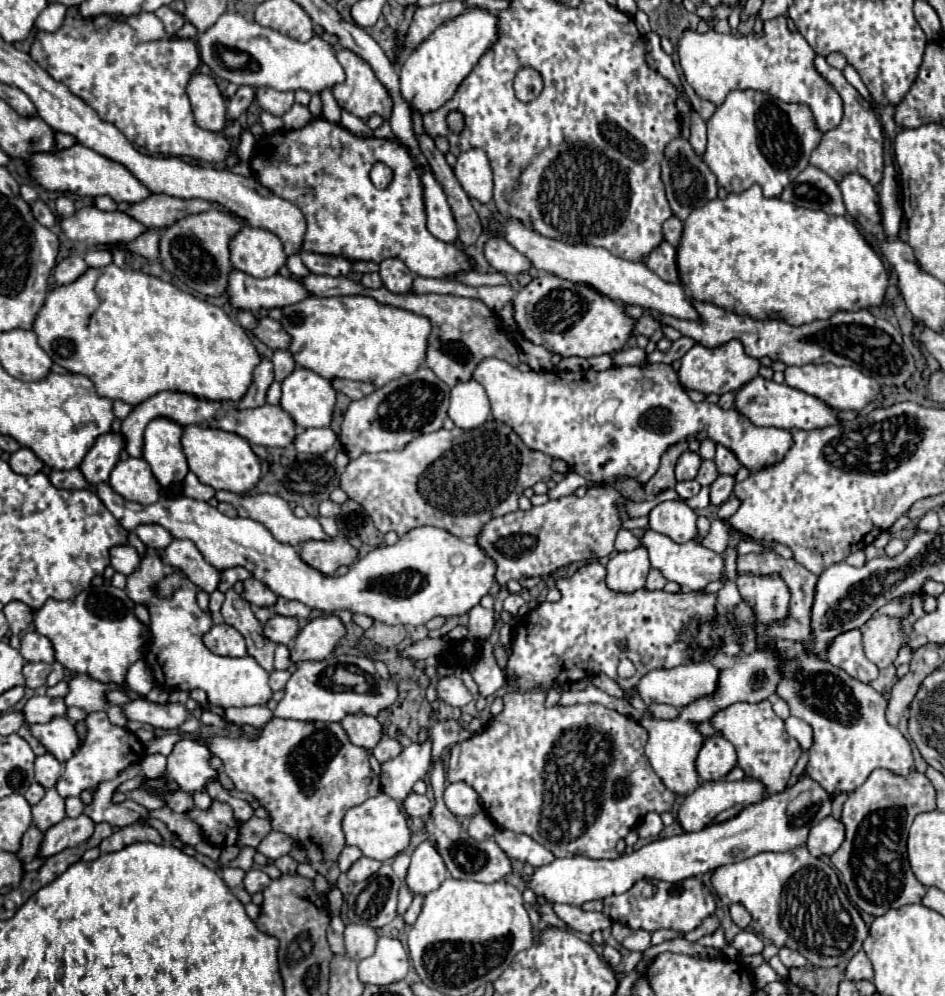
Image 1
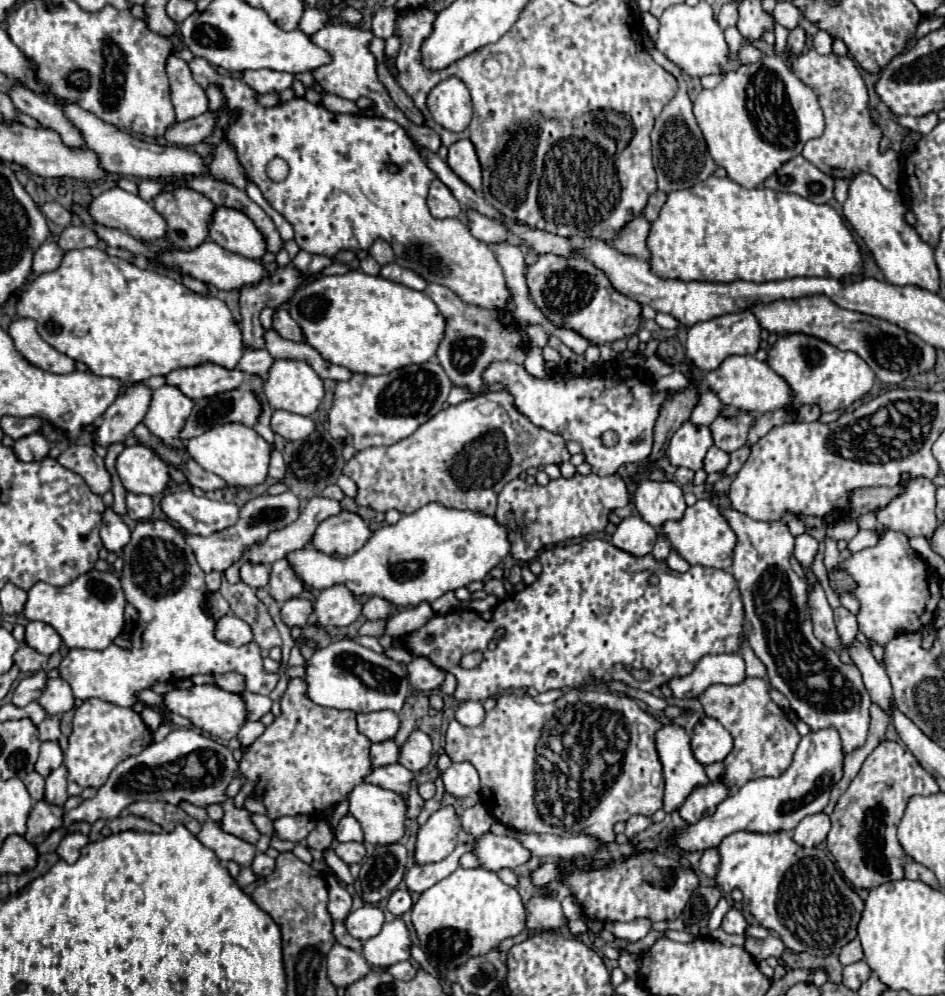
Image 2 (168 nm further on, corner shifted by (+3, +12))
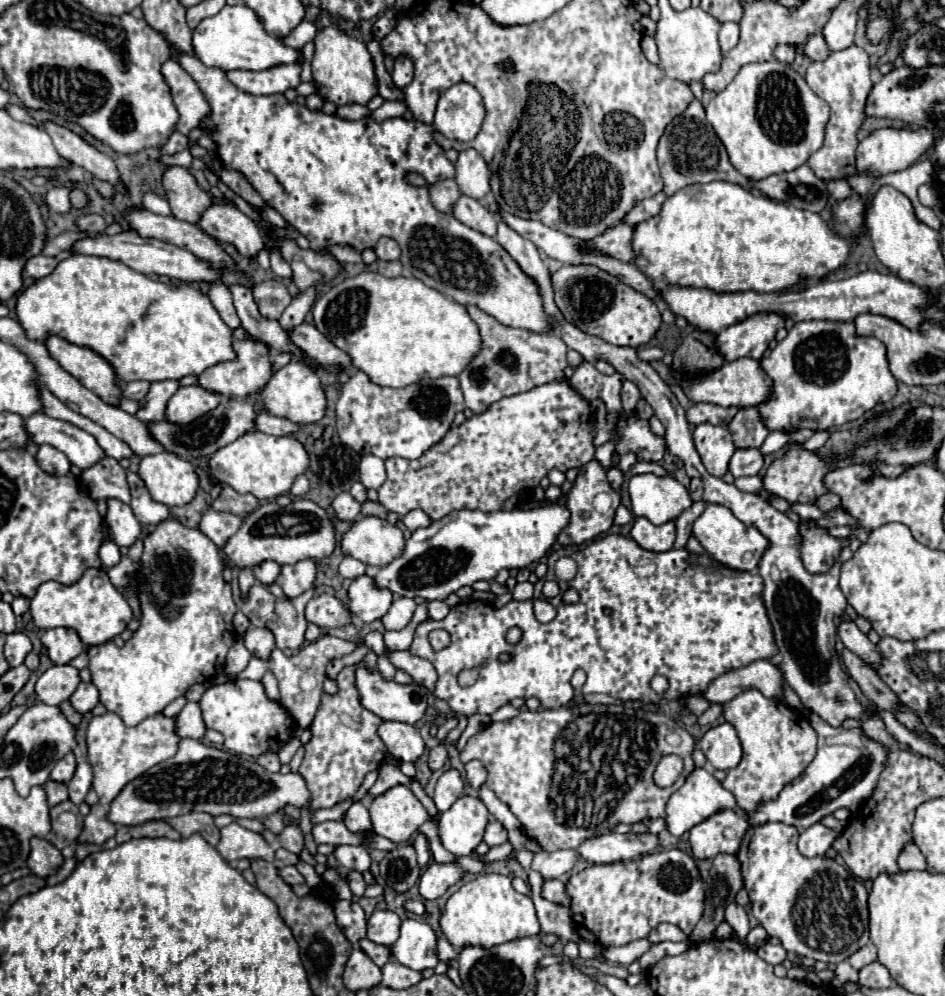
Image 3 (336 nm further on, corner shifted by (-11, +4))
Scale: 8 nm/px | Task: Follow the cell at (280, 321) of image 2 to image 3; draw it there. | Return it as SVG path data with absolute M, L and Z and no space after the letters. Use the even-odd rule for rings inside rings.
M302 322L290 332L290 340L306 352L312 360L316 360L320 366L340 366L340 368L350 368L352 360L350 356L336 348L326 336L322 336L312 324Z

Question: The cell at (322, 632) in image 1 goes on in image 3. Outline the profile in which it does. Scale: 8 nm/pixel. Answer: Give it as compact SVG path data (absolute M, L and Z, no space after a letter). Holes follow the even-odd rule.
M368 574L358 576L350 584L348 596L350 596L348 602L350 612L358 622L364 624L382 618L388 612L394 598L394 594L388 588L376 588L376 580Z

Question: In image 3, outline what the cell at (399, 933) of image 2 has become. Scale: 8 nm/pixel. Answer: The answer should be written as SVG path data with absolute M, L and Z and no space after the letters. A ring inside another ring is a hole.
M404 920L400 926L400 938L392 946L392 956L412 968L422 972L424 968L436 968L438 948L436 934L424 920Z

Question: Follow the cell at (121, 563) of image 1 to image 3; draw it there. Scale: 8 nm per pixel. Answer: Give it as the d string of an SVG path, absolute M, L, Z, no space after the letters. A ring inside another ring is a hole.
M106 500L108 514L106 522L112 528L114 542L118 546L132 546L134 540L140 536L140 522L136 520L132 508L120 500Z

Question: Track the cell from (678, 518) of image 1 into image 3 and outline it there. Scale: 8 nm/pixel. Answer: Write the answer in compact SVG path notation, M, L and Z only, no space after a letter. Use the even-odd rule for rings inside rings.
M636 474L628 480L632 514L644 516L652 524L676 520L682 510L692 506L688 490L672 476Z

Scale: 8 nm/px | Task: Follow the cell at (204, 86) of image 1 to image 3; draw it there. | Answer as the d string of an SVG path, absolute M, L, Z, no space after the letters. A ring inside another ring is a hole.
M166 60L162 64L162 76L170 86L174 106L180 114L176 130L194 130L200 120L210 114L210 106L202 96L198 84L176 60Z

